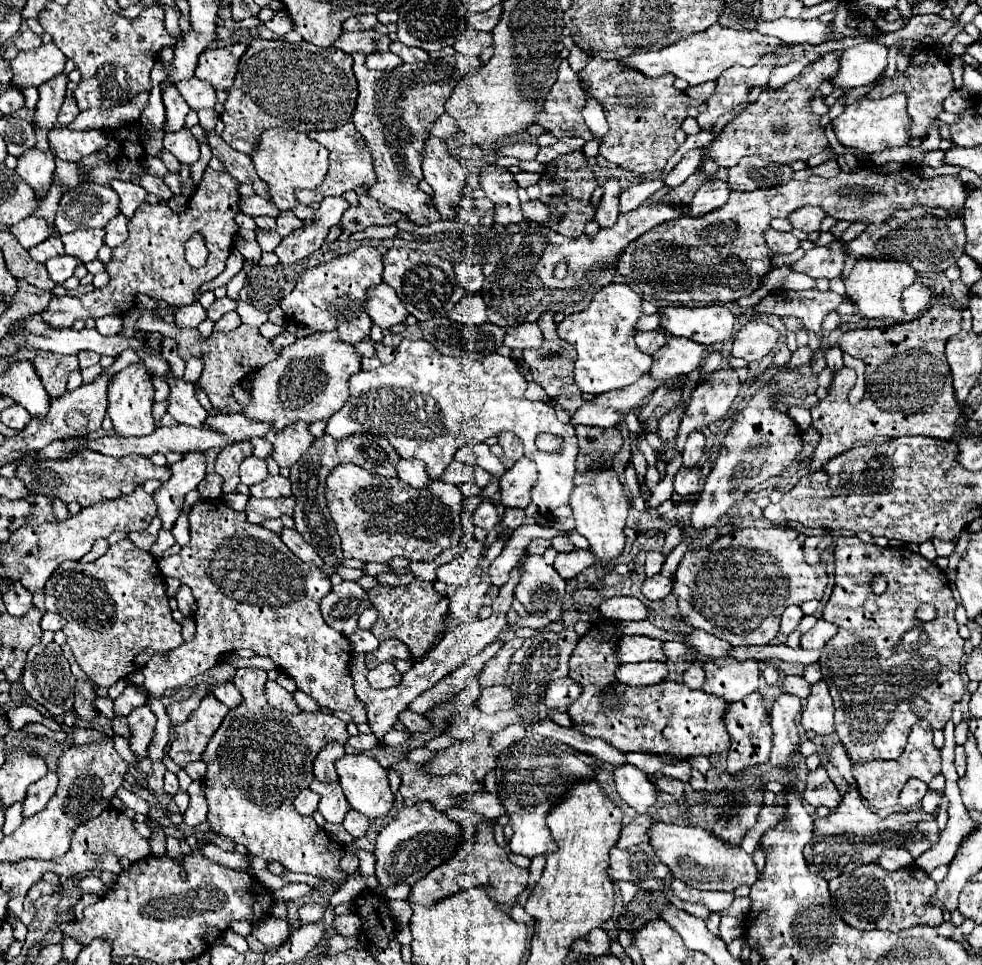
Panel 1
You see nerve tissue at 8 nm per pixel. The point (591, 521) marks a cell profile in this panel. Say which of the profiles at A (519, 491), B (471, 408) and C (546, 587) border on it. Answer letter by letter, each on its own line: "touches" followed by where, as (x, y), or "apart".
A: apart
B: touches (571, 493)
C: apart

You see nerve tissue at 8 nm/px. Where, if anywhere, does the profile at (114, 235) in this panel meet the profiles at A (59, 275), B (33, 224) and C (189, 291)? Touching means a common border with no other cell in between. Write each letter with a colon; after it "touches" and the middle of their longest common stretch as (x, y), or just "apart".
A: apart
B: apart
C: touches (127, 235)

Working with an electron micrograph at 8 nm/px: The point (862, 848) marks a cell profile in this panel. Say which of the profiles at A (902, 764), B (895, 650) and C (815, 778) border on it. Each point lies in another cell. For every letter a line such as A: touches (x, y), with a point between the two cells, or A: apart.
A: touches (858, 790)
B: touches (846, 752)
C: touches (839, 803)

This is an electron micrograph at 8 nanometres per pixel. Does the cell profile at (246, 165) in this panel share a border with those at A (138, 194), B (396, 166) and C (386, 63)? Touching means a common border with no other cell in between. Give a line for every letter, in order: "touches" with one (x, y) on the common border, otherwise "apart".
A: apart
B: apart
C: apart

